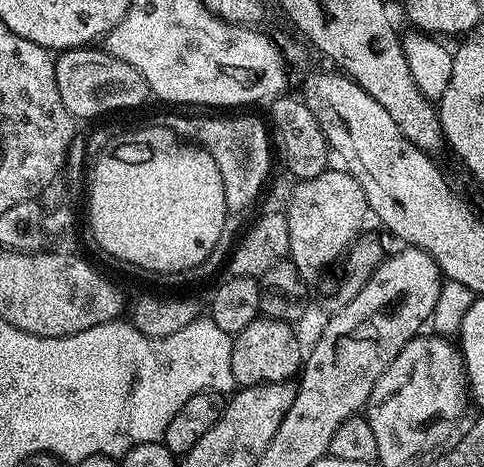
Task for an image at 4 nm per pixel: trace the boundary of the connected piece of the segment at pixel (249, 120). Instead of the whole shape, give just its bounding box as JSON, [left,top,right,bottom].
[183,112,274,216]

